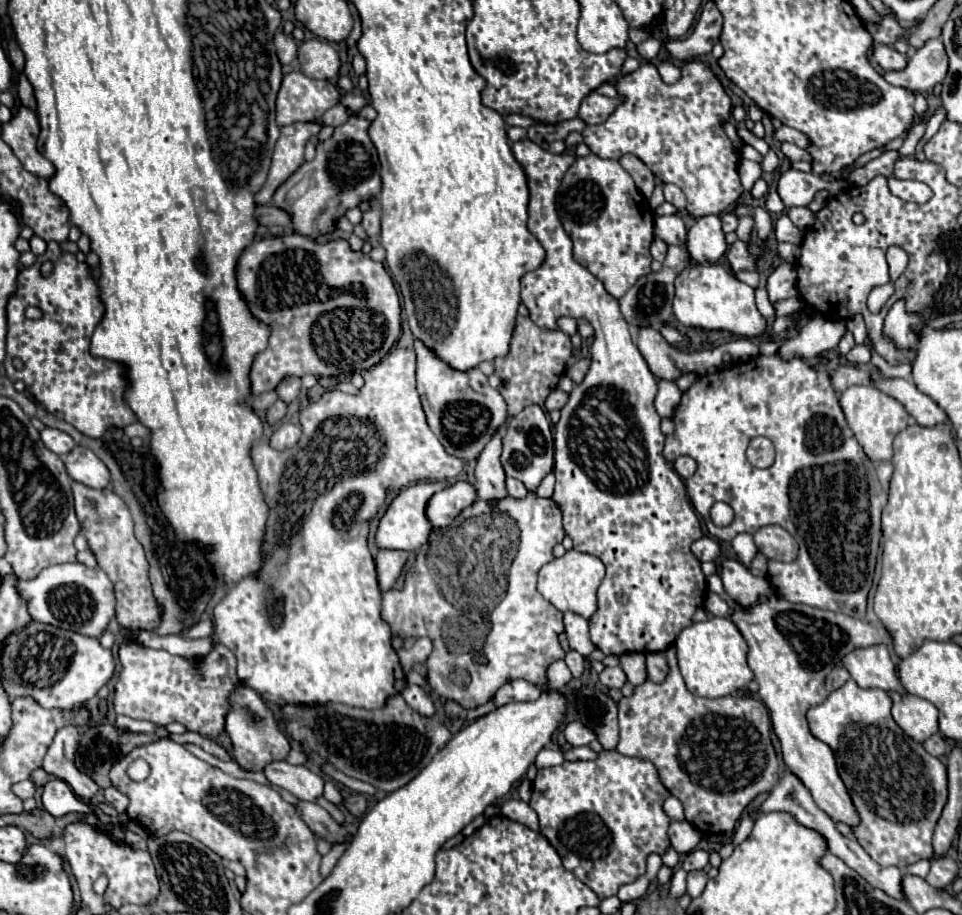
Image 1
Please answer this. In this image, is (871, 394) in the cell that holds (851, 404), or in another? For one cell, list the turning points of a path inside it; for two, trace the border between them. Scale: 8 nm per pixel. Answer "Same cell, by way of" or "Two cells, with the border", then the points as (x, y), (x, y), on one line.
Same cell, by way of (853, 394)

